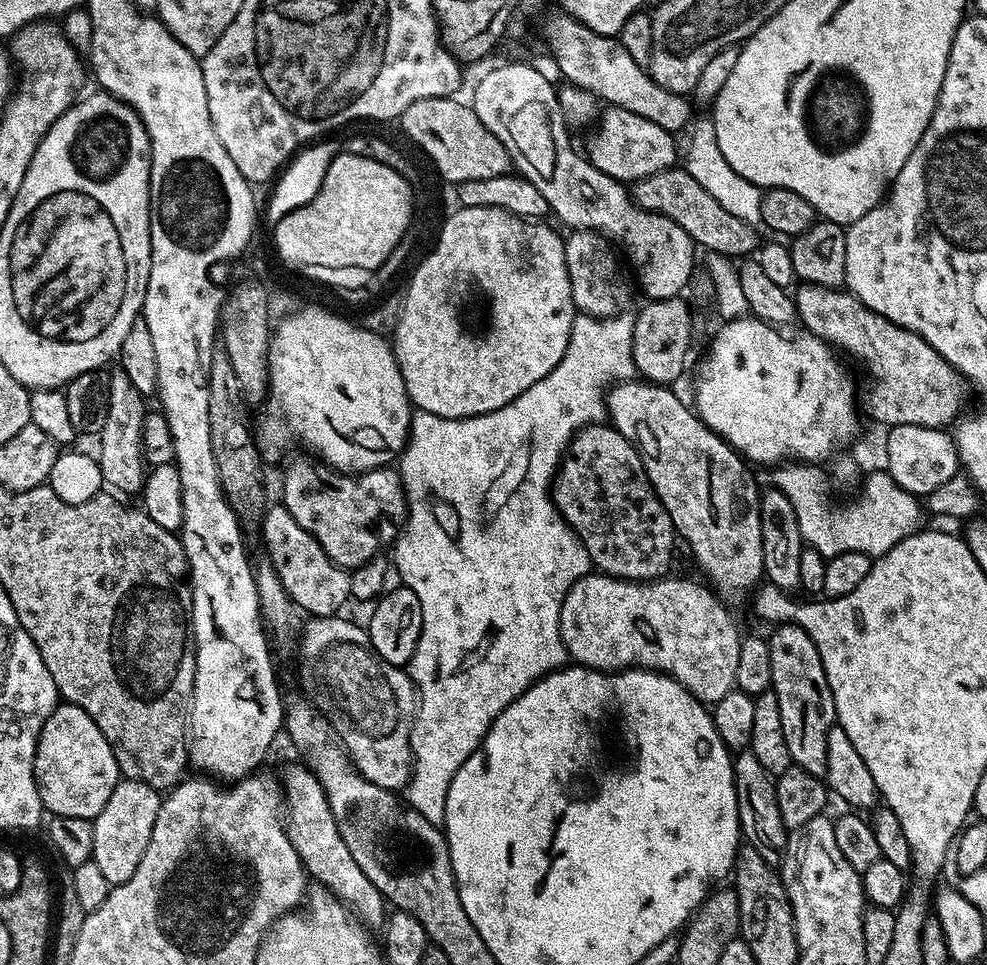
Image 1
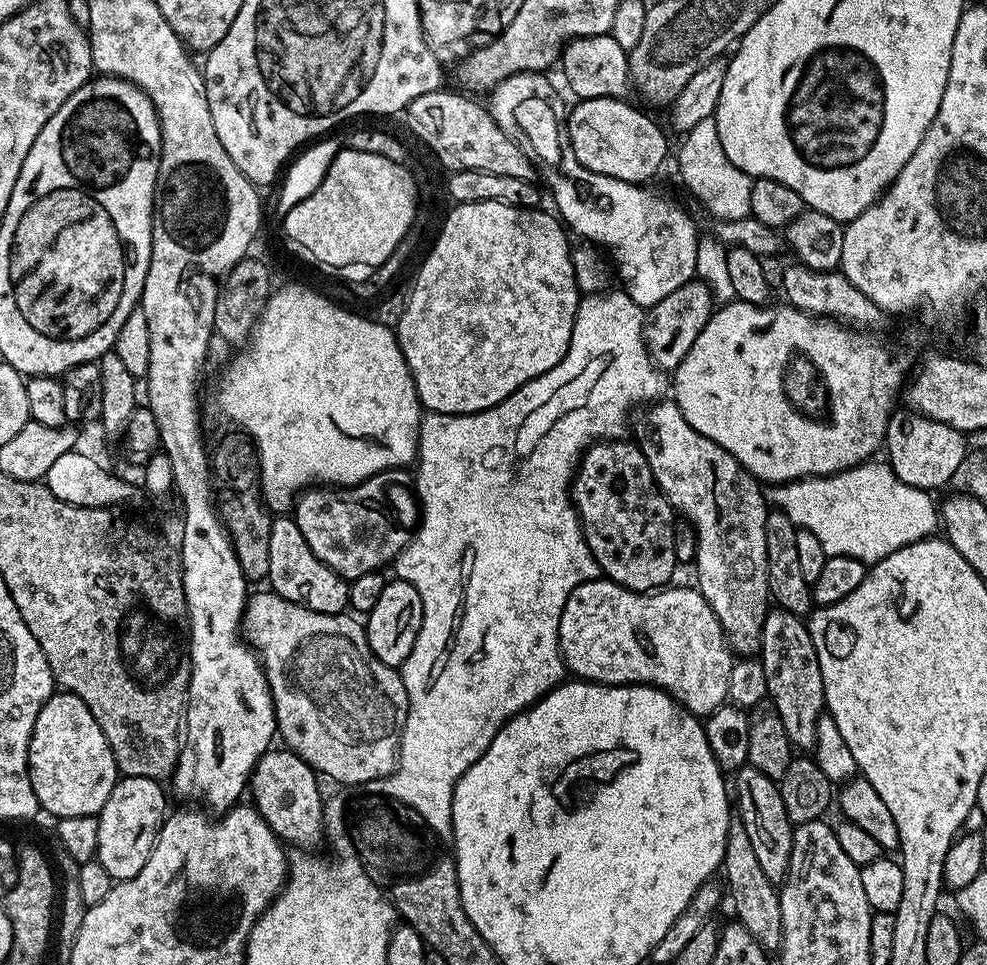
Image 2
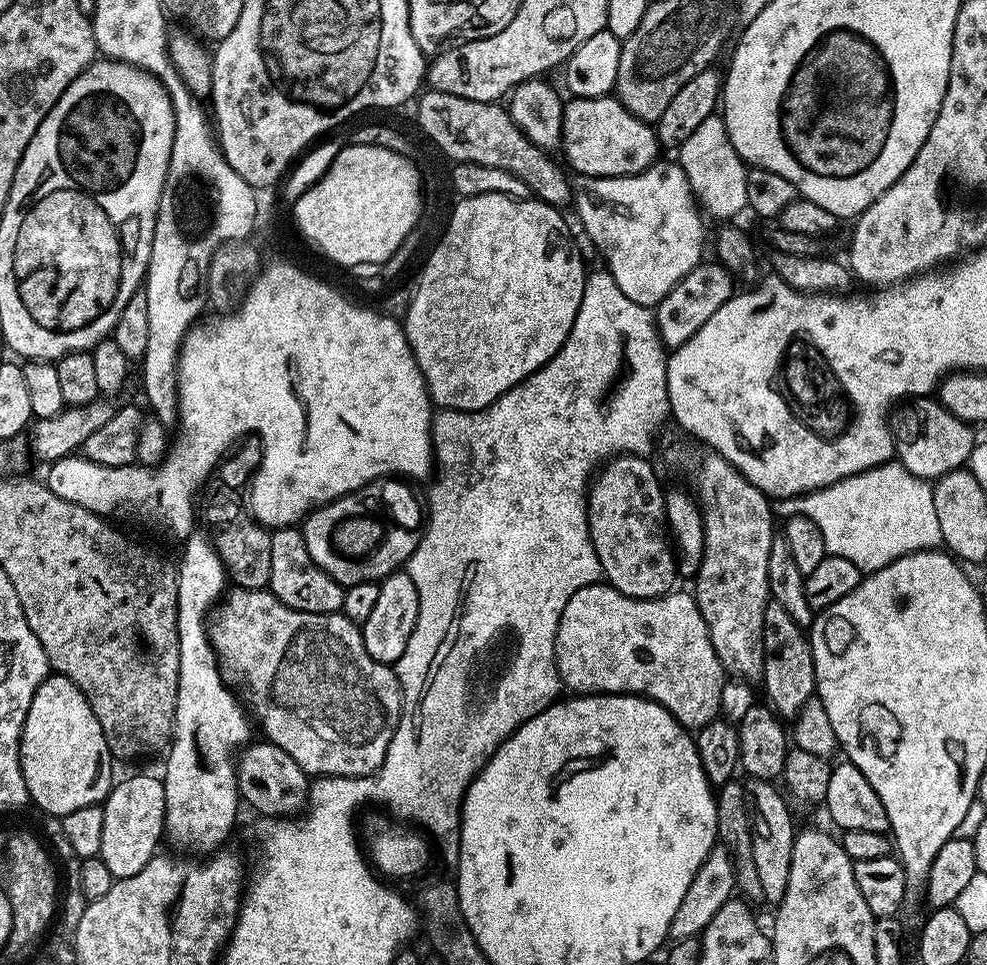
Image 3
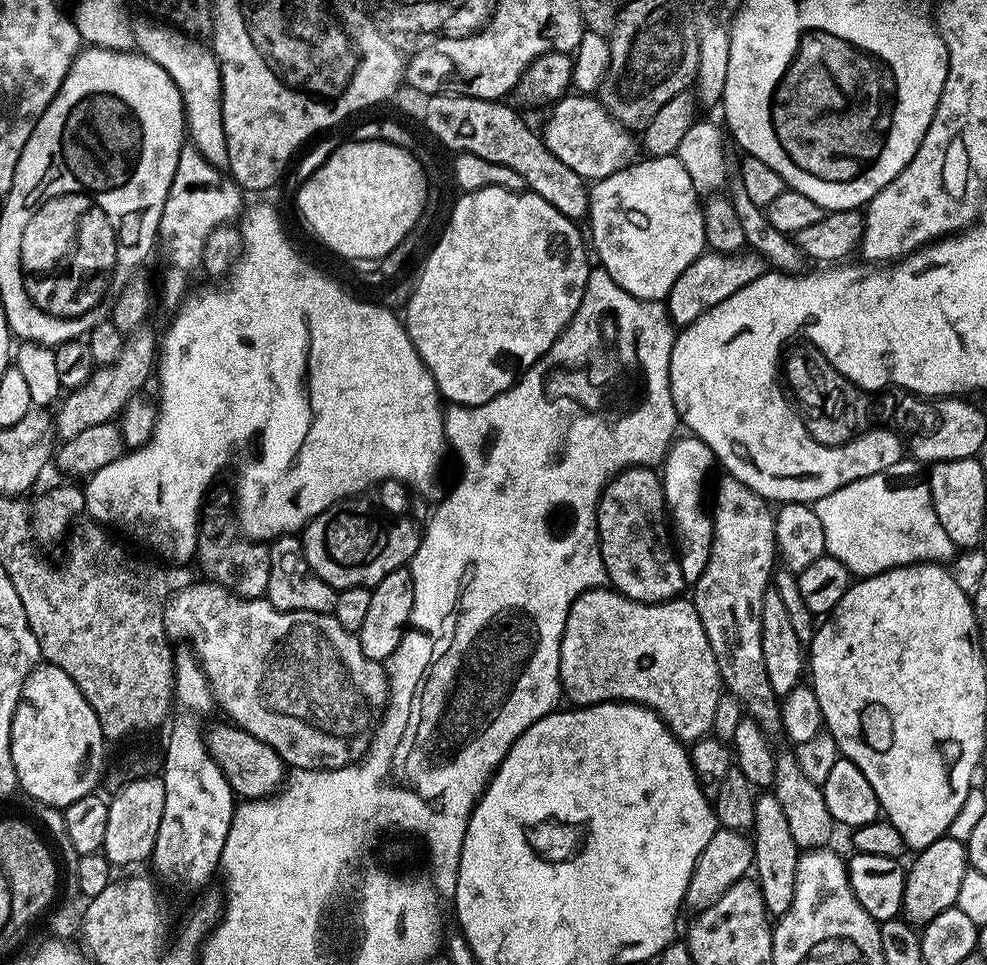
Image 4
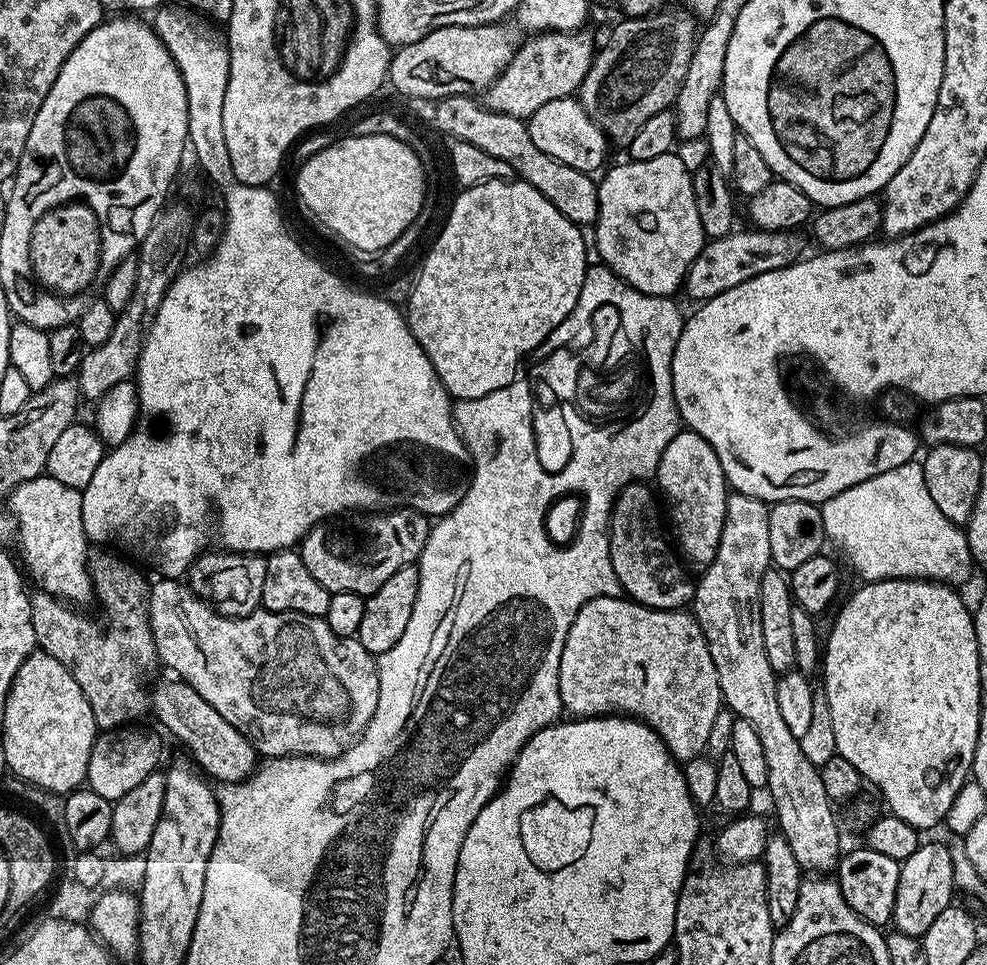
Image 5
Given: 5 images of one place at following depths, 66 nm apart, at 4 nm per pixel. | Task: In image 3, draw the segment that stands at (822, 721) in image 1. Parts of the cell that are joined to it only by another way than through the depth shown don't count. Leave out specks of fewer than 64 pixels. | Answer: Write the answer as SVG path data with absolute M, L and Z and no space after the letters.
M769 599L766 606L766 614L764 615L764 674L762 677L762 685L764 684L764 692L768 695L767 703L781 717L792 718L796 713L802 710L802 706L806 706L806 702L813 699L816 691L816 671L814 670L814 658L812 657L812 641L806 635L805 629L798 626L798 622L794 622L794 618L790 618L790 614L786 614L786 606L778 606L778 602Z

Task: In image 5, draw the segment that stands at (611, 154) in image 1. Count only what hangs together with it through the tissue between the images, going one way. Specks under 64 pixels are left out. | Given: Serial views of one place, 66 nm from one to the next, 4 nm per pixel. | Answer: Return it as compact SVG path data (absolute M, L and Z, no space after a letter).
M567 96L546 102L546 106L538 106L538 110L527 117L526 123L534 146L550 154L550 158L558 158L558 162L589 174L596 174L596 171L599 173L605 167L604 159L608 156L610 141L603 130L588 117L579 99Z

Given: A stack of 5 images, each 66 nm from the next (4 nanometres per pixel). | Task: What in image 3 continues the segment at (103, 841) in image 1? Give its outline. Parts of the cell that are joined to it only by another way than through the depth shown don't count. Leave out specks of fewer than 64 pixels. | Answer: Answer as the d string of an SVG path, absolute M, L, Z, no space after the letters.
M128 776L125 780L117 779L108 792L108 797L102 801L104 817L102 818L102 850L100 860L106 862L110 874L114 874L118 880L130 878L130 874L138 874L146 862L150 862L157 855L156 848L164 836L164 815L166 814L166 794L164 793L164 781L156 776Z

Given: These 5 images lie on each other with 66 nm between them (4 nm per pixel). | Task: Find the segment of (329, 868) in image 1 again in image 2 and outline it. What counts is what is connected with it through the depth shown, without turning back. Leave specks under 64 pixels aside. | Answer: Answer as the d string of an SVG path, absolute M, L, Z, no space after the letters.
M276 746L264 752L256 769L252 771L250 796L252 792L254 807L260 811L261 818L276 831L281 841L294 844L298 850L315 849L315 844L326 836L326 800L320 797L320 784L316 780L319 779L312 767L287 746Z

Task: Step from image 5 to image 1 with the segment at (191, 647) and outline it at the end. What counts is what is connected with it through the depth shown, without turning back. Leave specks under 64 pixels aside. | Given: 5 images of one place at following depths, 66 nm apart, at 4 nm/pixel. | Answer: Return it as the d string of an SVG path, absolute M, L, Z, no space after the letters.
M340 614L334 616L314 616L303 625L298 645L300 644L300 656L305 660L304 668L308 671L308 684L312 687L312 693L310 693L311 699L314 701L315 707L319 708L331 720L332 727L336 729L337 740L344 745L344 751L348 753L348 756L352 759L352 764L361 776L366 777L370 782L374 782L374 786L382 786L383 788L393 790L407 789L408 782L412 779L412 769L414 767L410 734L412 733L412 722L418 707L416 686L412 683L412 677L408 675L403 667L386 662L377 654L370 642L367 631L361 625L359 628L354 621L343 620L342 617L343 615Z

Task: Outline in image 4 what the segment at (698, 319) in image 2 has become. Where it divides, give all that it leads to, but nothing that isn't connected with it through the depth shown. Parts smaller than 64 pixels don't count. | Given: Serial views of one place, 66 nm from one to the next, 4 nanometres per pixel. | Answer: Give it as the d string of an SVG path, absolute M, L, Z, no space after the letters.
M706 250L694 262L690 262L690 266L682 270L678 282L674 282L666 301L668 316L676 326L693 324L699 316L718 306L718 302L726 302L730 294L742 290L742 286L750 286L754 278L765 275L769 268L768 261L755 251L722 253Z

